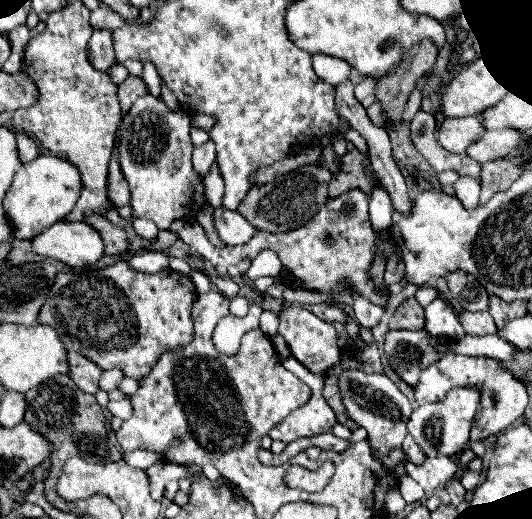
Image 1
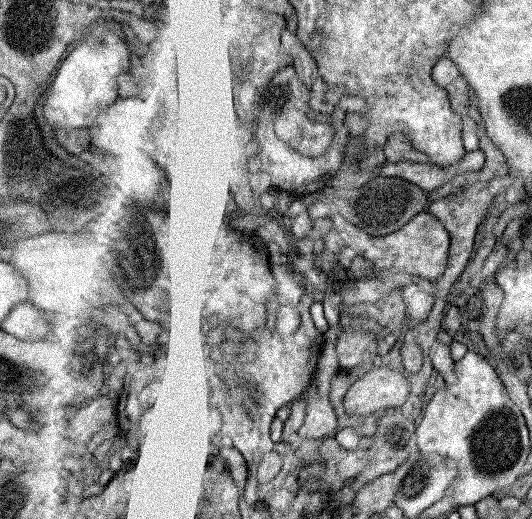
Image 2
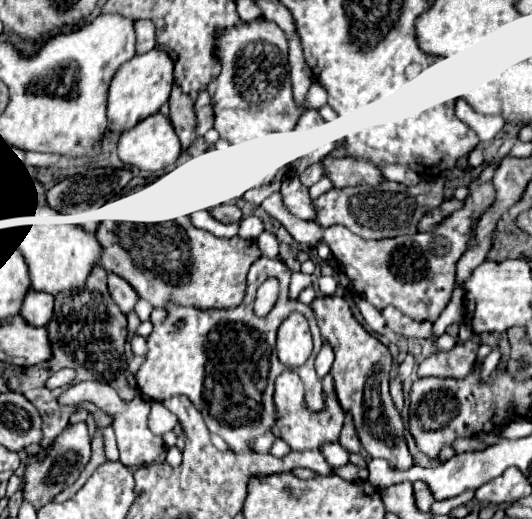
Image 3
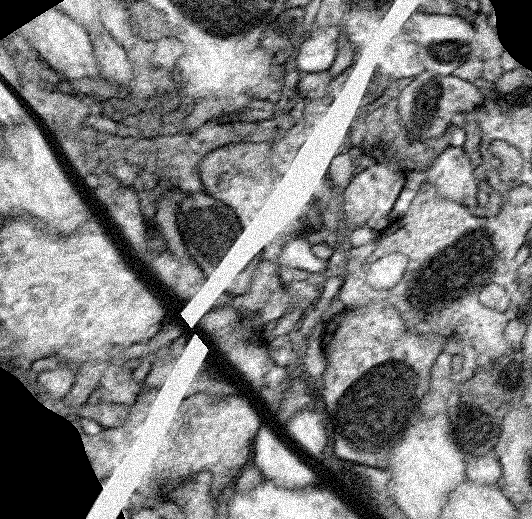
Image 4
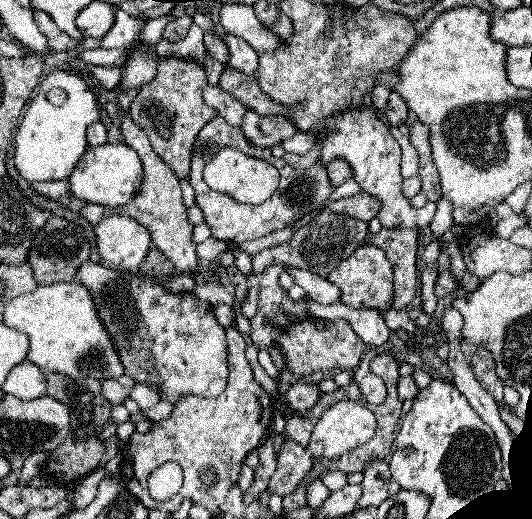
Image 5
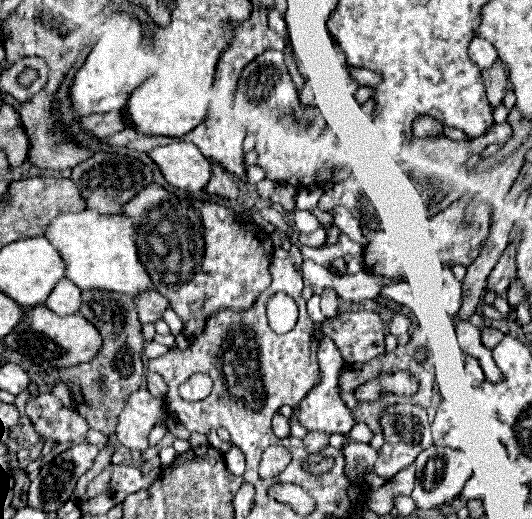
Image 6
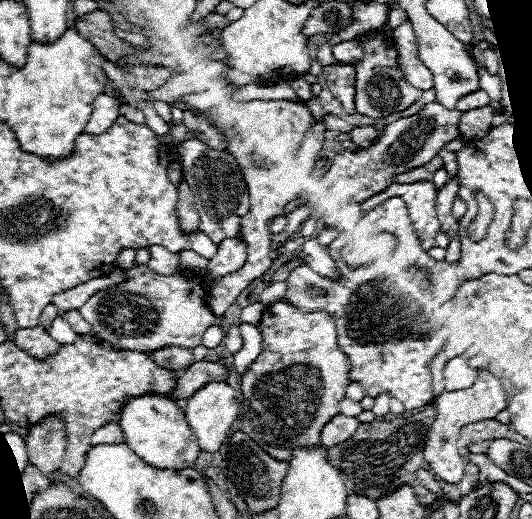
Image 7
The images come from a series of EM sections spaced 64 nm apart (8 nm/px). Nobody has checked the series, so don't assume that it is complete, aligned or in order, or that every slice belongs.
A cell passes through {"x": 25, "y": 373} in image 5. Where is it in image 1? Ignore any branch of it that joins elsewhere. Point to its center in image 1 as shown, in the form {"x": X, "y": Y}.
{"x": 13, "y": 406}

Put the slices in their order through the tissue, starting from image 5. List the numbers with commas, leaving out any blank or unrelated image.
5, 2, 6, 4, 1, 7, 3

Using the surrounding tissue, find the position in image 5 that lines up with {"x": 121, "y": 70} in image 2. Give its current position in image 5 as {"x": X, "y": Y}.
{"x": 86, "y": 119}

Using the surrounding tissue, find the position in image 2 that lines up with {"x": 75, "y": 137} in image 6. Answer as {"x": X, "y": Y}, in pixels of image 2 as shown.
{"x": 36, "y": 159}

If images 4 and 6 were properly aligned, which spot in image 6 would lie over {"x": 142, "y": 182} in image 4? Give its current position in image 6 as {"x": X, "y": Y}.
{"x": 487, "y": 142}

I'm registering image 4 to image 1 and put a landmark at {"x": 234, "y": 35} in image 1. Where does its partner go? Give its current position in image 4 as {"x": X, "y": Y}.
{"x": 90, "y": 286}

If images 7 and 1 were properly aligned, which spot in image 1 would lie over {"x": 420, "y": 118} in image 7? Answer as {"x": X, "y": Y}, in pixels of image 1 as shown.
{"x": 388, "y": 400}

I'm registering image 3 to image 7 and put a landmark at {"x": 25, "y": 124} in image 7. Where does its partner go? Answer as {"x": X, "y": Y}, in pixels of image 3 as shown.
{"x": 468, "y": 3}

